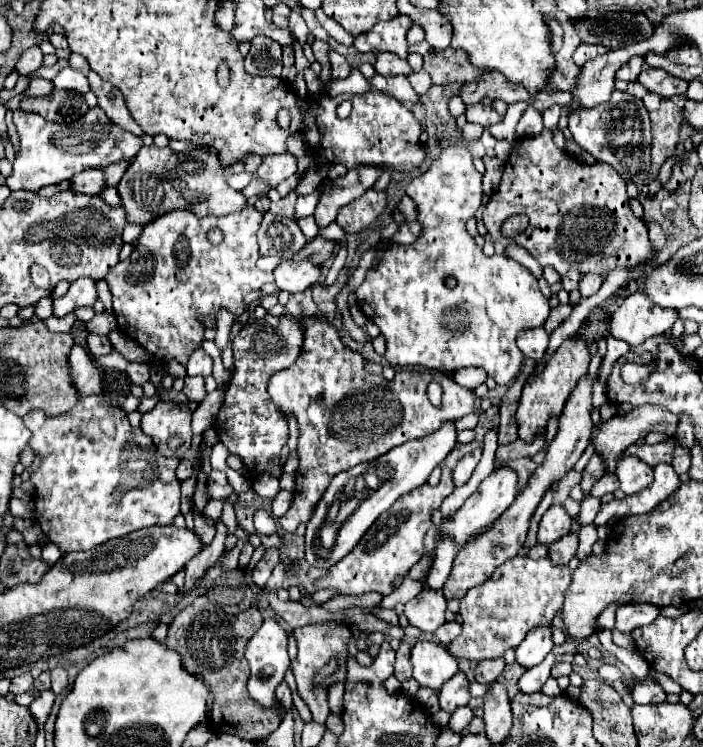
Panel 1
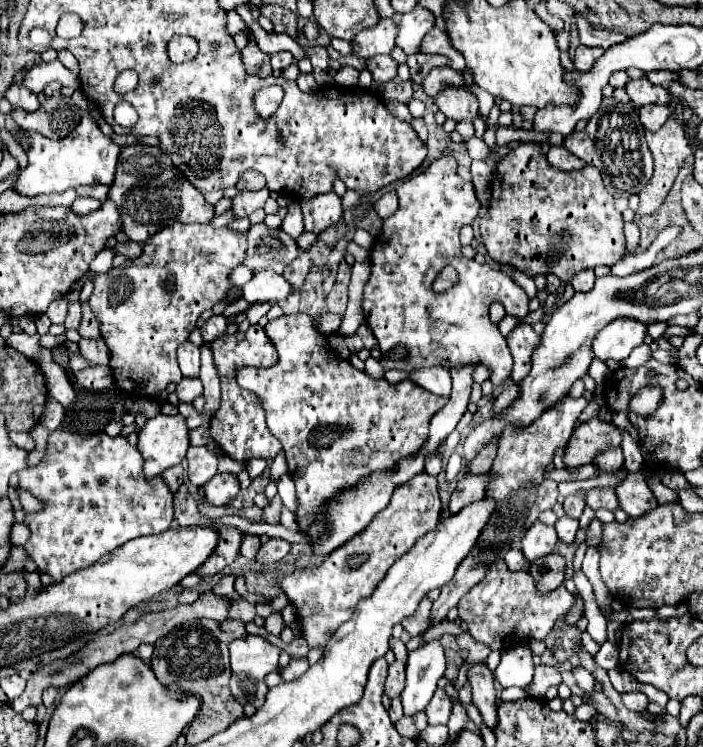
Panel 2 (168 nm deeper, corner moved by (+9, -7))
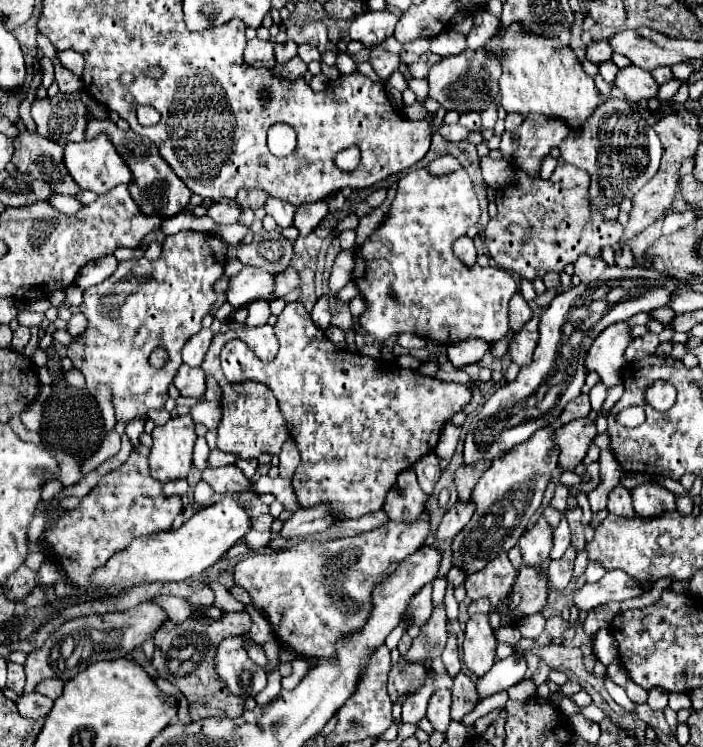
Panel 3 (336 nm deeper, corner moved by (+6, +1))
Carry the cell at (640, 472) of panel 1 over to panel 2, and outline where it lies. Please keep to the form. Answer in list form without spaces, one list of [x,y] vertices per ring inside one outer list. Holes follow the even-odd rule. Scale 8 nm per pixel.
[[[628,473],[628,477],[614,491],[618,495],[620,507],[628,513],[628,517],[640,517],[658,505],[642,473]]]

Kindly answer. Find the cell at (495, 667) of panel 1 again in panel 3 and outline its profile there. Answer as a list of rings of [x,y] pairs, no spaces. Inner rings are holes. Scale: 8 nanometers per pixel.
[[[459,673],[455,677],[455,683],[453,683],[453,689],[451,689],[451,695],[453,695],[453,703],[451,703],[451,719],[453,721],[459,721],[465,713],[469,713],[479,697],[475,693],[475,683],[471,677],[467,677],[465,673]]]

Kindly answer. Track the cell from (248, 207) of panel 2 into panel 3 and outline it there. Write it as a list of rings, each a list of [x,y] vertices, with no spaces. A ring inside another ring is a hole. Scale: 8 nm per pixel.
[[[219,201],[207,209],[207,215],[219,225],[231,225],[239,221],[241,207],[235,201]]]

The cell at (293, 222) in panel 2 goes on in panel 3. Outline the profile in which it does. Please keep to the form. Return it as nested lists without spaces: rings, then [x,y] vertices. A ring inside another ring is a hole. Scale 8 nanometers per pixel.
[[[267,199],[265,203],[265,213],[269,217],[275,219],[275,223],[285,229],[293,225],[293,215],[295,215],[295,207],[289,205],[287,201],[279,201],[279,199]]]

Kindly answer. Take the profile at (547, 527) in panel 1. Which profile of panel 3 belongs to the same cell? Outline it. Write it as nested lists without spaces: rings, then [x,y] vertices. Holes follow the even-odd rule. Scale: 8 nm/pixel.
[[[545,517],[539,523],[525,531],[519,541],[523,563],[529,567],[541,567],[549,559],[549,551],[553,547],[553,529],[547,525]]]

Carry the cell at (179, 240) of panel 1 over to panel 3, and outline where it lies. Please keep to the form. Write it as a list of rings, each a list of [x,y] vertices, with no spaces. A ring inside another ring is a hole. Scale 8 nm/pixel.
[[[181,231],[171,235],[163,243],[163,253],[157,261],[149,259],[131,259],[121,261],[117,271],[103,283],[83,291],[83,303],[79,311],[87,317],[87,329],[79,339],[67,345],[67,357],[73,365],[83,371],[87,379],[87,389],[95,395],[97,385],[109,385],[113,397],[113,409],[117,421],[129,423],[133,419],[149,419],[151,409],[161,409],[169,399],[169,385],[179,369],[181,349],[191,335],[201,331],[201,321],[209,313],[217,295],[213,293],[213,283],[223,275],[227,245],[221,243],[215,235],[199,231]],[[155,347],[169,351],[169,361],[165,367],[155,369],[149,365],[149,355]]]

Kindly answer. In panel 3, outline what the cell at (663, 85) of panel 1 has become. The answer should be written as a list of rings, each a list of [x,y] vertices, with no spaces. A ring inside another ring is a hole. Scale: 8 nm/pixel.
[[[629,65],[625,69],[619,69],[613,85],[625,93],[629,101],[641,101],[641,99],[651,99],[657,95],[659,85],[651,77],[649,71]]]

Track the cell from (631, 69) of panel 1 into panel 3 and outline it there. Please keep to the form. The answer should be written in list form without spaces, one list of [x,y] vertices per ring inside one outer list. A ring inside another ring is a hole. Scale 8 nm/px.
[[[605,61],[605,63],[599,65],[599,73],[601,73],[601,77],[603,77],[607,83],[613,83],[617,71],[619,71],[619,69],[617,69],[617,65],[615,65],[613,61]]]

